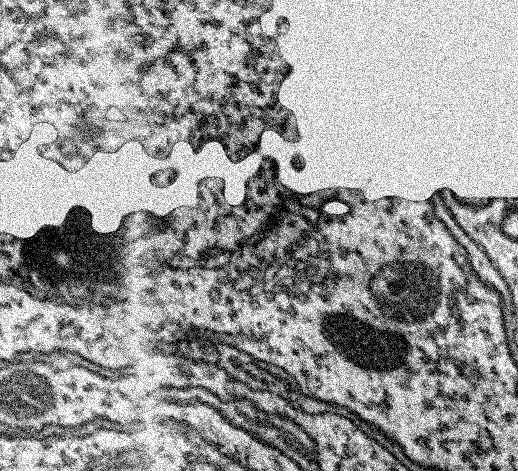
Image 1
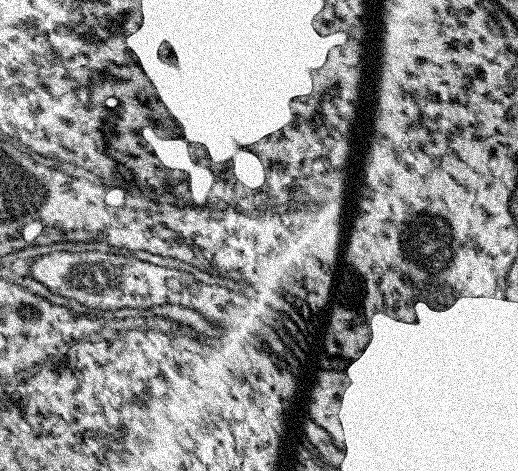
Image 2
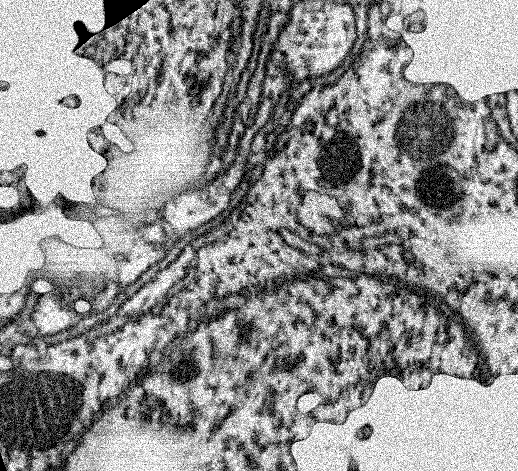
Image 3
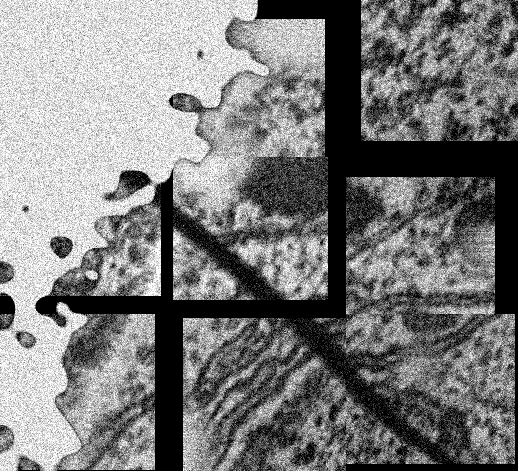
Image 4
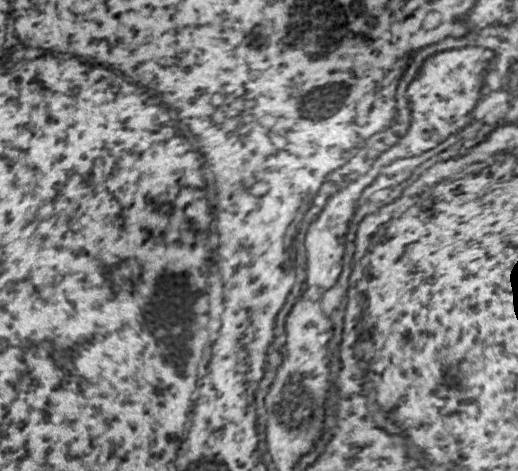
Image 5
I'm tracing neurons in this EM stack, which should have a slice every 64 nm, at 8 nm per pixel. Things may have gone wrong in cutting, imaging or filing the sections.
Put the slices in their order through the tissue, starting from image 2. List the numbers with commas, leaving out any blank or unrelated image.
2, 3, 5, 4, 1

